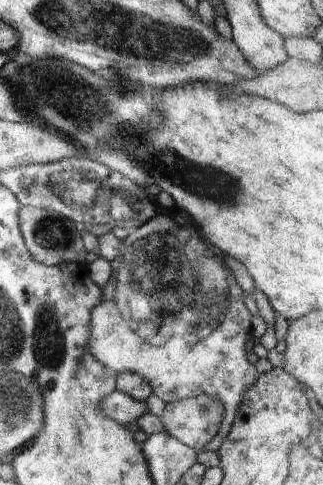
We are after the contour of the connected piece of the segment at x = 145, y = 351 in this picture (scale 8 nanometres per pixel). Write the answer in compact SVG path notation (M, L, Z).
M158 211L154 218L139 226L133 233L121 242L119 248L120 253L118 259L111 263L112 276L102 289L102 298L99 305L92 308L90 313L90 338L88 341L88 350L92 358L99 362L103 367L111 370L115 375L121 372L131 372L139 374L151 386L153 394L157 395L164 403L176 402L185 398L194 398L198 395L206 395L220 401L224 407L224 416L220 423L219 431L211 441L204 444L201 451L214 451L217 453L223 440L227 437L228 431L231 429L236 418L236 411L239 410L240 403L247 390L260 378L255 366L249 362L247 357L247 341L252 336L252 328L250 326L250 312L243 302L244 292L237 285L234 275L228 267L224 265L222 257L216 257L211 251L211 246L207 246L207 242L203 242L199 230L195 227L185 224L180 226L173 220L173 215L166 211Z

